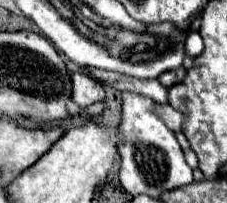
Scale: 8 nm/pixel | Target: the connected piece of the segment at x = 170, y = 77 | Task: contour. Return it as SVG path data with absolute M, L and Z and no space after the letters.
M177 67L177 69L171 69L171 71L165 71L157 77L159 83L165 83L165 87L171 87L175 83L179 83L181 79L185 77L185 67Z

